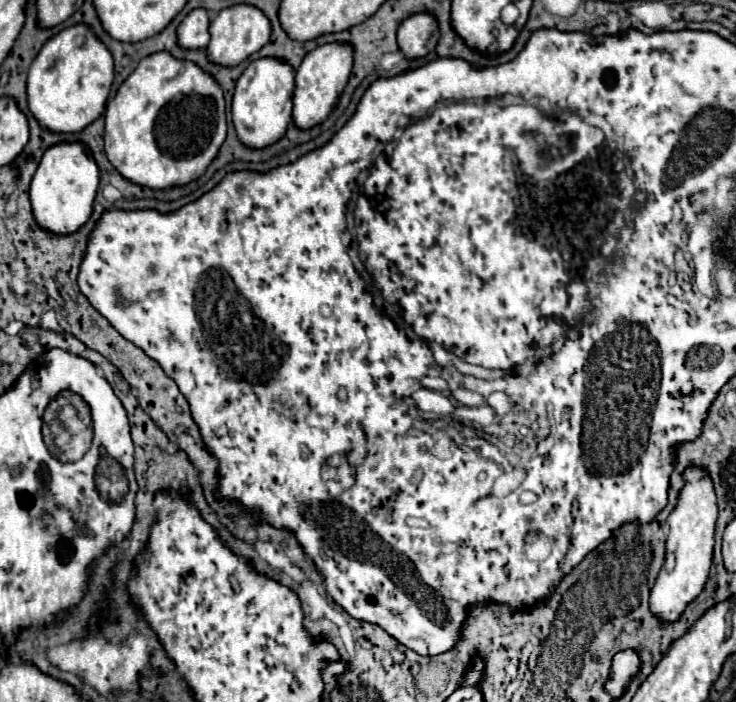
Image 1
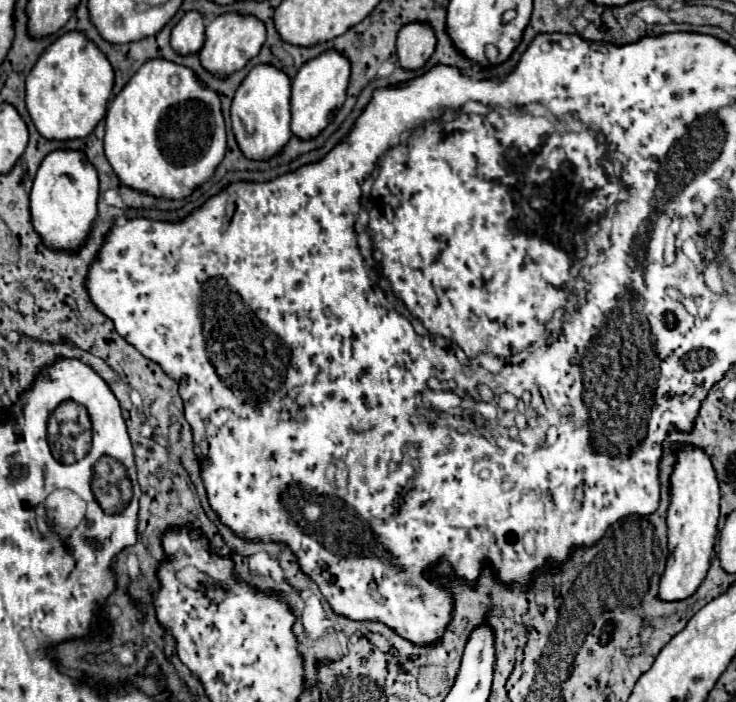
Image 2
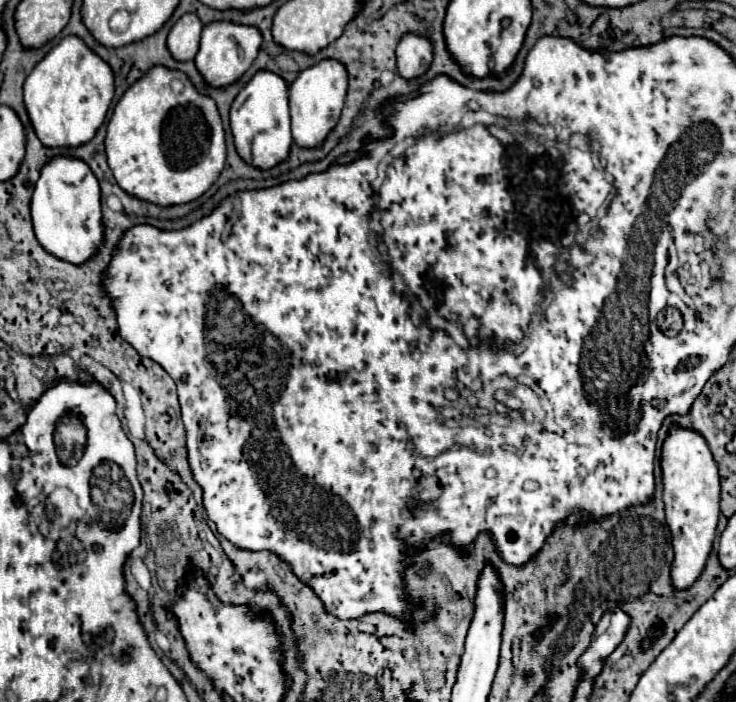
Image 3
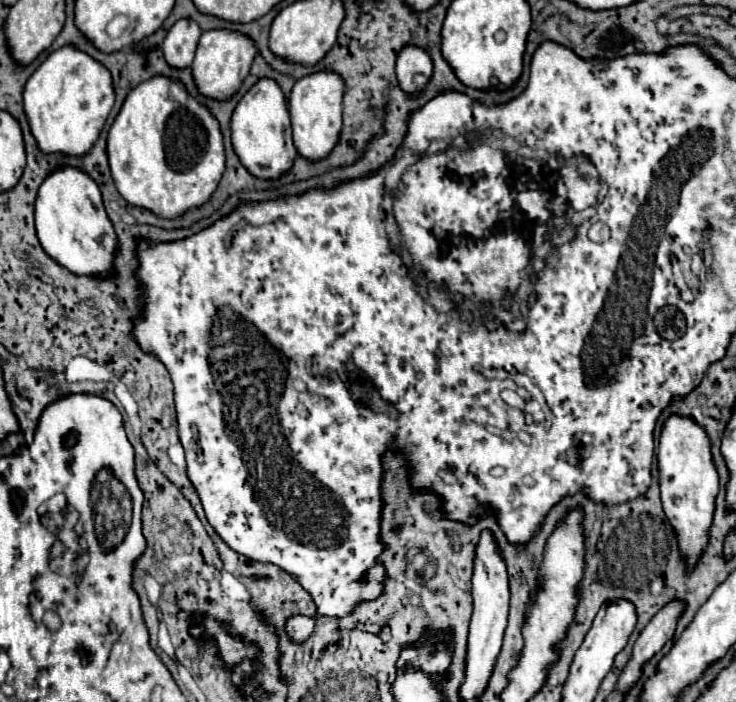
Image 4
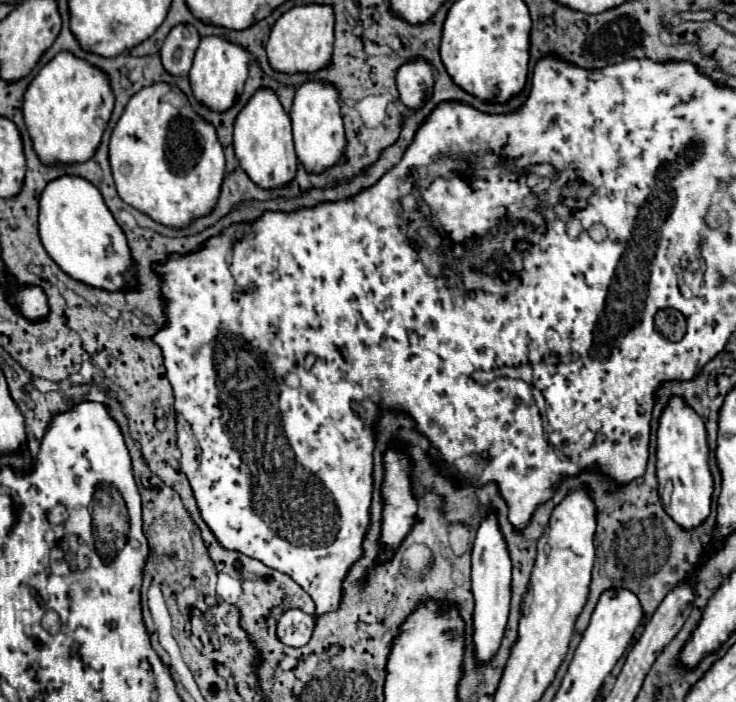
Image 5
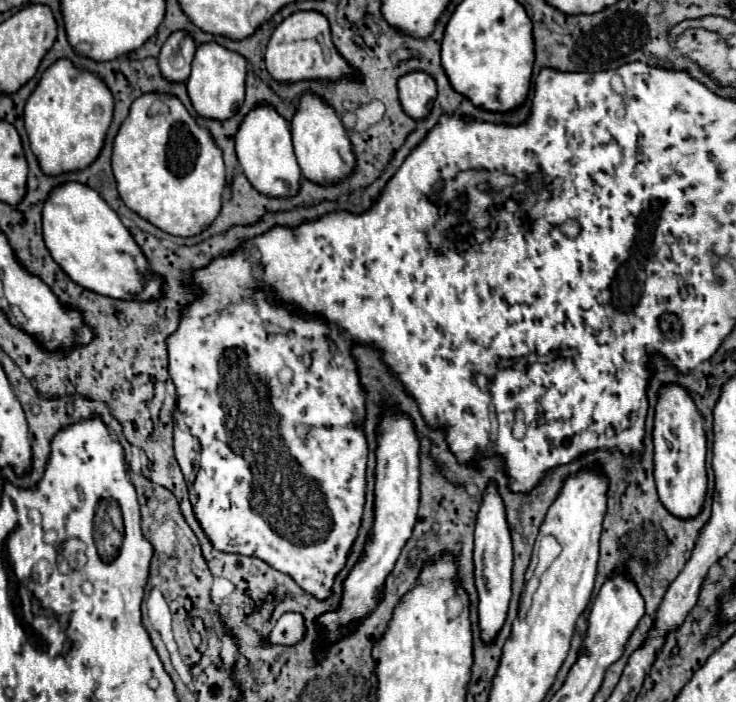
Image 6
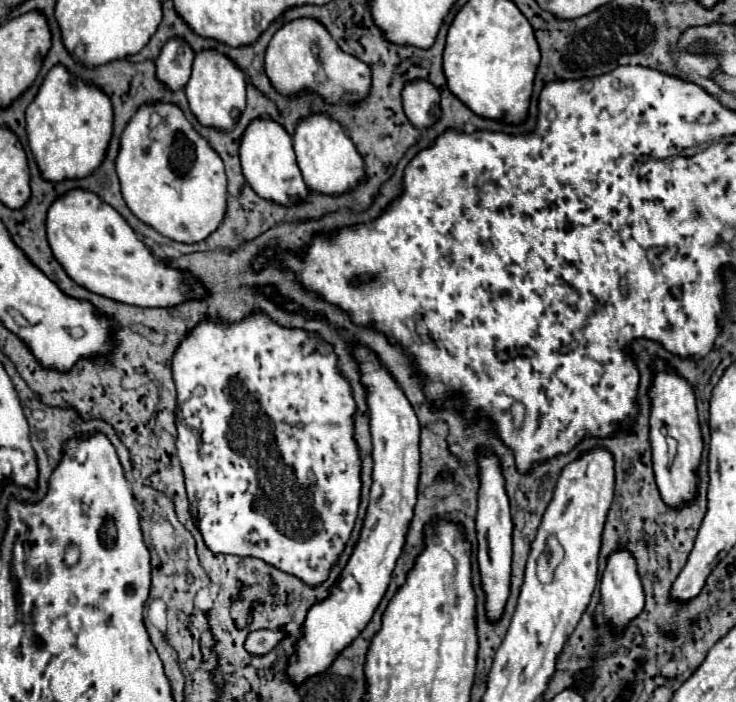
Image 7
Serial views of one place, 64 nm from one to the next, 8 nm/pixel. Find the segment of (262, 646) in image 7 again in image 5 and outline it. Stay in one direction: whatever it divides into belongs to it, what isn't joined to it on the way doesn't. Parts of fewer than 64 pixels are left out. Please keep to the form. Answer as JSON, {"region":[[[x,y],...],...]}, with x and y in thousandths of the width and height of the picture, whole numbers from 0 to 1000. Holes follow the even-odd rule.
{"region":[[[394,868],[382,877],[375,895],[375,906],[389,920],[413,920],[427,897],[427,880],[406,868]]]}

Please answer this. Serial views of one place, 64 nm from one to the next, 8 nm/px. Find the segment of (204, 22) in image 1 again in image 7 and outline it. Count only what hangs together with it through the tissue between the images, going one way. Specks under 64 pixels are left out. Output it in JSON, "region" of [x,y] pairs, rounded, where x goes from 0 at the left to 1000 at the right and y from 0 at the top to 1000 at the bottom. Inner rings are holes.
{"region":[[[245,54],[228,57],[209,88],[212,111],[228,128],[247,128],[258,111],[261,85],[264,85],[264,74],[253,60],[245,60]]]}

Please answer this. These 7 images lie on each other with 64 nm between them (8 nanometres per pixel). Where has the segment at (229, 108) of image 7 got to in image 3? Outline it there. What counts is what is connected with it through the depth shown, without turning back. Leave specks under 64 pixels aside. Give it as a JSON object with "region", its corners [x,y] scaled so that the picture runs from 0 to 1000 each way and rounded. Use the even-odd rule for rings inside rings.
{"region":[[[288,31],[288,37],[277,37],[272,54],[272,71],[264,83],[264,91],[277,111],[283,125],[307,125],[329,111],[329,105],[340,97],[351,71],[356,66],[356,54],[351,43],[342,37],[323,37],[315,31]]]}

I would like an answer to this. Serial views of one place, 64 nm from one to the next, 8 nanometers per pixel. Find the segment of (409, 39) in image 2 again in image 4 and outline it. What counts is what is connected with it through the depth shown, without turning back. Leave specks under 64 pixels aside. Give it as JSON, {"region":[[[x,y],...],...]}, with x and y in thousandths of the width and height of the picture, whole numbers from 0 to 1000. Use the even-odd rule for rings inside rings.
{"region":[[[552,66],[543,77],[541,77],[541,88],[538,88],[538,111],[543,125],[565,140],[571,128],[579,125],[579,120],[584,117],[587,108],[587,85],[584,80],[565,68],[565,66]]]}

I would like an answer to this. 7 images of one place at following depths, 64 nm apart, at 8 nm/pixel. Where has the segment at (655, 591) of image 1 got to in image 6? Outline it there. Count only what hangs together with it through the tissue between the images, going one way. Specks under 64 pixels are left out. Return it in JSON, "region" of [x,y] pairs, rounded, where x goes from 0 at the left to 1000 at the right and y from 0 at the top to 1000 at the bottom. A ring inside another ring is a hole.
{"region":[[[902,547],[894,556],[886,630],[889,681],[899,718],[921,738],[946,735],[954,726],[959,707],[959,621],[954,610],[954,593],[929,550]],[[905,632],[913,632],[913,638]]]}

